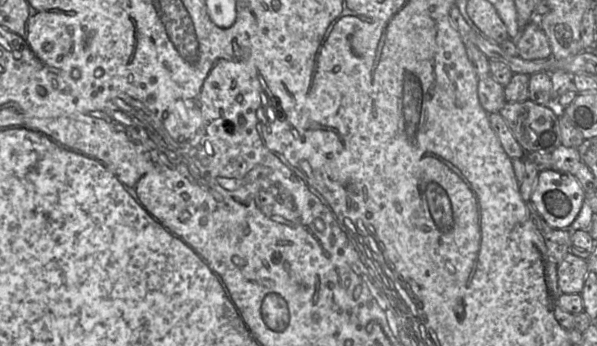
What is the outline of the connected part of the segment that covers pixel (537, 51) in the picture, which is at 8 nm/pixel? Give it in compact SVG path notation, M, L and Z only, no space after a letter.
M540 18L532 21L521 30L515 40L517 56L525 60L540 60L551 56L551 47L548 38L540 27Z

